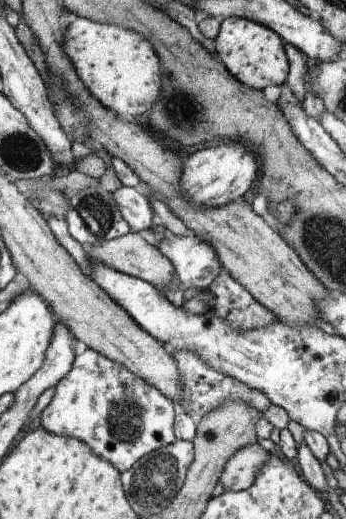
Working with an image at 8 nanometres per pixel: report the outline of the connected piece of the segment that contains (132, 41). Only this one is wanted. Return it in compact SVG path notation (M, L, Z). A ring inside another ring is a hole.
M77 18L66 27L64 47L70 56L74 70L78 72L88 92L98 99L106 108L119 116L140 116L147 113L162 91L162 61L152 43L149 43L139 32L115 24L102 24L89 18Z

